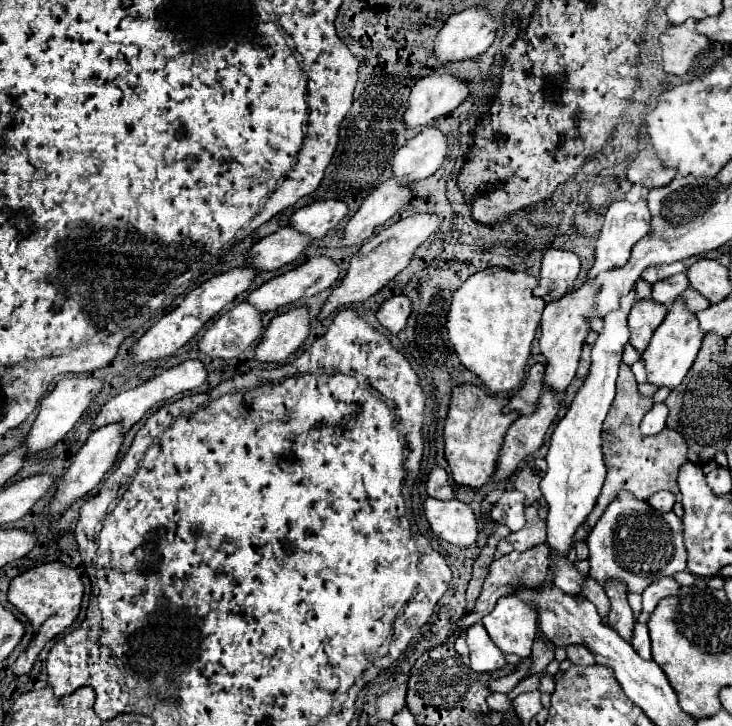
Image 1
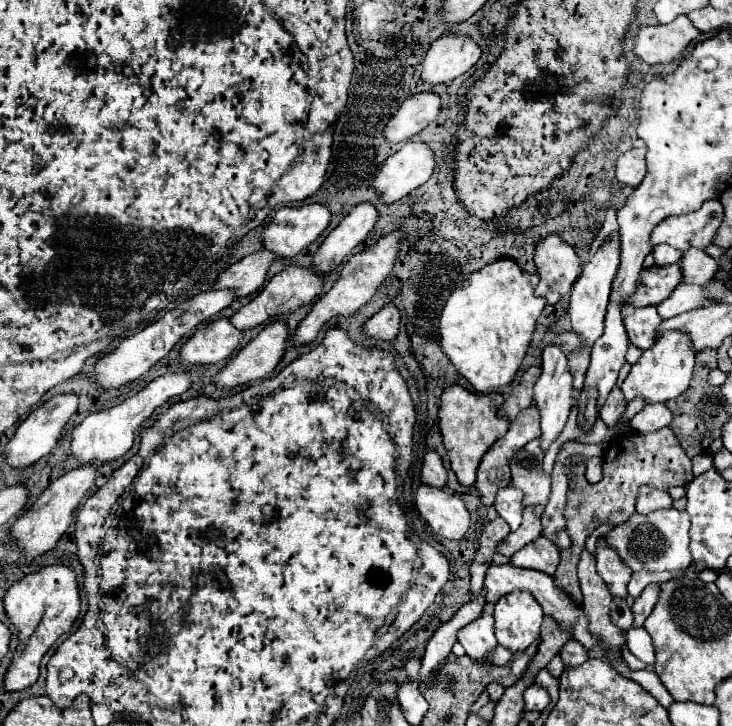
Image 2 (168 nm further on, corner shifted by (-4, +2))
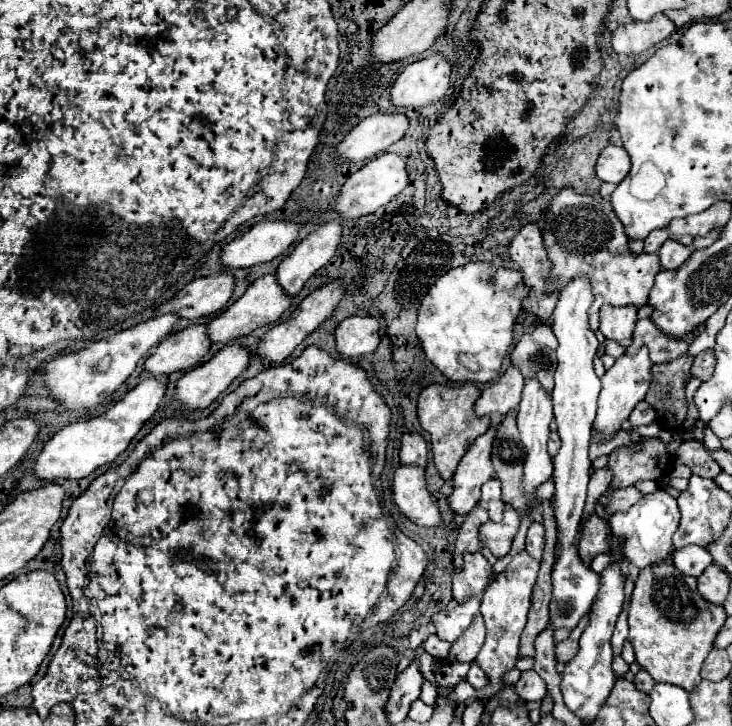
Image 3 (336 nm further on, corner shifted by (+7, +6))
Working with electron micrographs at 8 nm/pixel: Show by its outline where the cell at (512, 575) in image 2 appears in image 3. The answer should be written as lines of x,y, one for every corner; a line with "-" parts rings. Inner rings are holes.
482,552
464,554
464,566
452,574
452,596
456,602
466,602
470,596
480,596
494,582
494,570

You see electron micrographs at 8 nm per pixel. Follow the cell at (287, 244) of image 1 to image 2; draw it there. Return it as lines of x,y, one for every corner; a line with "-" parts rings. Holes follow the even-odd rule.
267,250
249,254
239,262
231,264
225,272
221,272
213,284
213,290
235,290
237,298
249,296
261,288
261,284
265,282
267,268
273,260
275,256
267,254

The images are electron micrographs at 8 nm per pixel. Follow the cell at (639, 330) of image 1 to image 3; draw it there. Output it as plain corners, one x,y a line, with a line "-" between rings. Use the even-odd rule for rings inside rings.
604,304
600,308
600,332
610,338
620,342
622,346
632,344
632,330
638,322
638,308
636,306
610,306

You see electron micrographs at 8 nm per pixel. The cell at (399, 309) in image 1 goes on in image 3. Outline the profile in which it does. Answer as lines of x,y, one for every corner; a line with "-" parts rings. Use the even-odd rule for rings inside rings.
352,316
336,328
336,348
344,356
360,356
374,352
380,344
380,322
372,316

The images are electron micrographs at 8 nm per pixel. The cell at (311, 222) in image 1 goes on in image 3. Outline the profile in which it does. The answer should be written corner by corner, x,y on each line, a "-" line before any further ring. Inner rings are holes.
262,220
254,226
250,226
248,230
240,230
236,234
236,238
224,246
224,254
222,254
222,264
226,268
248,268
254,264
262,264
268,262
280,254
284,254
288,250
290,244
294,244
294,240
298,238
300,232
300,224
292,222
292,220

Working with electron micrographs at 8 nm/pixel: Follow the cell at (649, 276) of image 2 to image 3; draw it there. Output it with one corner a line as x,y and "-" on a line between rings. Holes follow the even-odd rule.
564,188
550,204
546,212
544,246
548,250
548,258
552,260
552,276
558,276
558,288
562,290
572,278
580,274
590,274
594,304
590,306
588,318
590,328
598,326
598,310
602,304
626,306
634,304
642,308
648,302
648,294
654,286
656,274
660,268
658,254
632,254
628,248
628,238
620,220
616,218
610,202
600,196
574,194
572,188

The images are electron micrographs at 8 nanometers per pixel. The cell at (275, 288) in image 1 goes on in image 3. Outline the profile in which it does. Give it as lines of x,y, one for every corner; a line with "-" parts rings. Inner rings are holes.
266,274
258,278
244,294
238,298
232,306
228,306
224,312
220,312
210,324
208,324
208,336
212,342
232,342
240,336
250,334
252,330
266,326
270,322
276,322
282,312
286,312
292,306
292,296
284,294
284,288
278,284
276,274

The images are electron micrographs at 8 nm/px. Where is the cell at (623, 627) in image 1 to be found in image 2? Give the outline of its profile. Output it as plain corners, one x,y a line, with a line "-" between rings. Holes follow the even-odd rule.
603,538
597,540
597,572
605,580
609,592
613,596
625,598
627,596
627,582
631,578
631,568
623,564
617,550
611,548

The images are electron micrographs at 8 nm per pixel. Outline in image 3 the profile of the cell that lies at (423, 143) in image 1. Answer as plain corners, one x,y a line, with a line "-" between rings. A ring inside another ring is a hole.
384,152
376,158
372,158
366,166
362,166
358,172
350,174
350,178
344,182
336,210
342,214
342,218
358,218
366,216
380,206
386,206
396,194
400,194
408,184
408,164
402,156
394,152

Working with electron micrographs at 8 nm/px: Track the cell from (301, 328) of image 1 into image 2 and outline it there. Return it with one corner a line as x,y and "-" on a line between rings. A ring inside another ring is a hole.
273,322
273,324
265,326
247,346
243,346
243,348
237,352
237,356
235,356
233,360
227,362
227,366
225,366
221,372
217,372
217,374
213,376
213,384
215,384
217,388
221,388
221,390
233,390
235,386
251,384
251,382
257,382
257,380
269,376
269,374
275,370
277,362
283,358
287,342
289,342
289,330
287,330
285,324

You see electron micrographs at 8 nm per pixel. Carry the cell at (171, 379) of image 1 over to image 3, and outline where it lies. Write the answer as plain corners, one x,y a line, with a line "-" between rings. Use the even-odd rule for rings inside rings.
156,378
142,380
136,388
132,388
120,402
116,402
108,412
94,416
90,420
80,420
58,430
50,442
46,442
42,454
34,464
34,472
42,480
58,480
58,478
84,478
92,474
98,466
114,462
130,444
130,440
138,434
142,424
158,410
166,394
166,386

